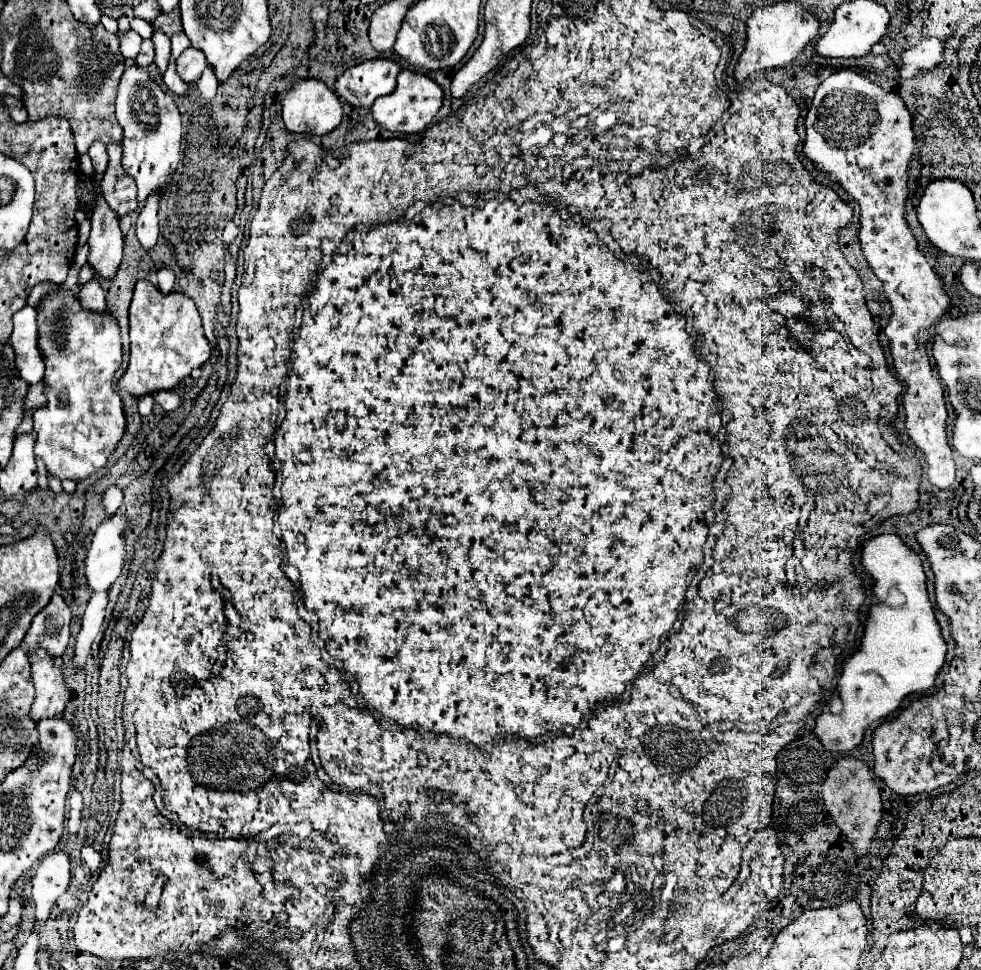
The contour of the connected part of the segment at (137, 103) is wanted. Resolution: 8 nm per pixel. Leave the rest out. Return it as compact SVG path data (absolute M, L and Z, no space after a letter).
M132 62L120 80L116 118L124 128L122 166L126 174L136 180L138 200L144 202L150 192L162 190L170 184L174 170L180 164L180 112L174 98L150 78L148 70Z

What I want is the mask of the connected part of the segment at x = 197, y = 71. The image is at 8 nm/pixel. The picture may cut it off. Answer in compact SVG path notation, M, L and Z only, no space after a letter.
M188 46L176 60L176 70L184 82L196 82L204 68L206 68L204 54L200 54L200 50L192 46Z

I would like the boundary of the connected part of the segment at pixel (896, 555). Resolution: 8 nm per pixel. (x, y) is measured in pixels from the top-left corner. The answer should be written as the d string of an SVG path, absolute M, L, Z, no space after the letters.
M880 534L864 542L862 566L874 578L878 602L870 608L858 652L842 666L838 692L844 710L840 714L824 710L814 728L824 748L832 752L850 752L862 742L866 728L892 714L908 694L934 688L948 654L948 644L942 638L942 628L926 592L920 556L898 534Z

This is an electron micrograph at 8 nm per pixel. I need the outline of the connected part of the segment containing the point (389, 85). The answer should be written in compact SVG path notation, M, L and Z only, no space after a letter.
M366 60L338 76L334 90L352 106L372 106L378 96L386 96L396 88L398 72L400 64L394 60Z

